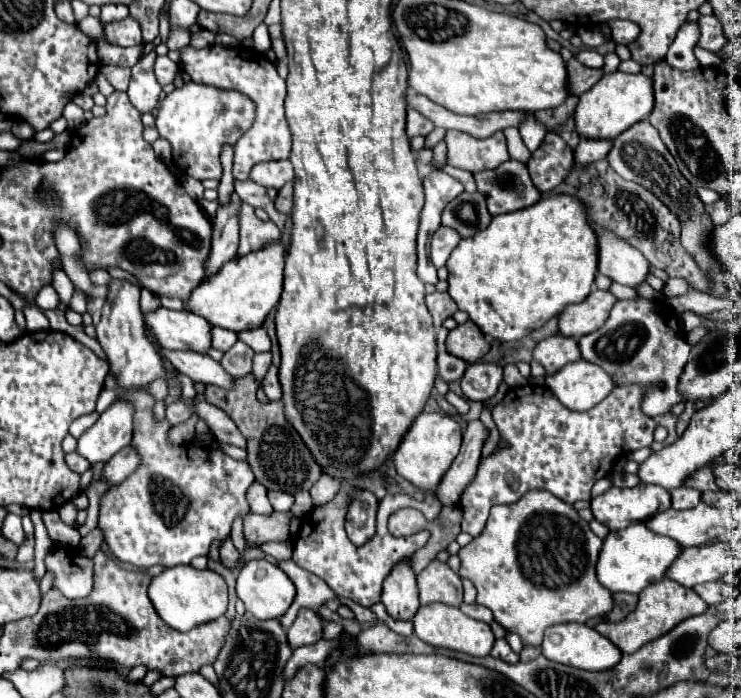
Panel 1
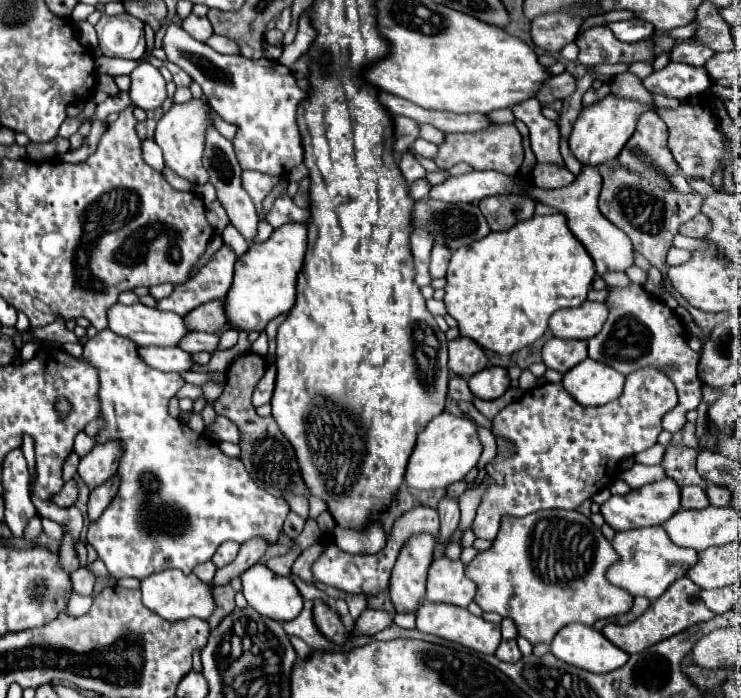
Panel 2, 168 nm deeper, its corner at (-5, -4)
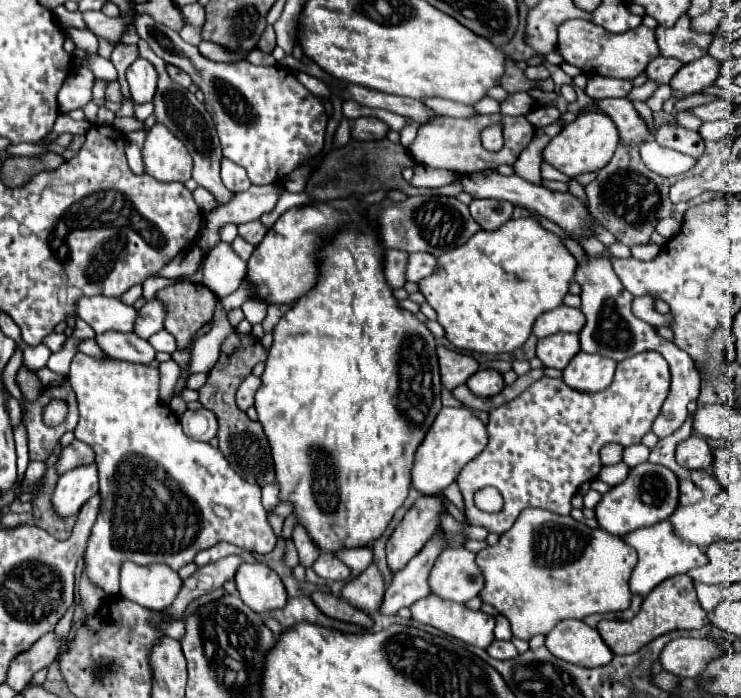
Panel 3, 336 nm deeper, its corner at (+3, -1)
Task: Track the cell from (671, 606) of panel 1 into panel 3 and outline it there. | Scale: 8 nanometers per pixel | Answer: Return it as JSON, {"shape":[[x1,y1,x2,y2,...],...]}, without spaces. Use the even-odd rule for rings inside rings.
{"shape":[[675,575,675,577,669,577,667,581,659,583,659,587,655,587,645,597,641,611,633,619,629,619,629,621,603,619,603,621,599,621,597,631,615,655,629,655,659,635,665,635,675,629,701,629,703,625,707,625,707,621,709,621,707,613,699,607,691,577,689,575]]}

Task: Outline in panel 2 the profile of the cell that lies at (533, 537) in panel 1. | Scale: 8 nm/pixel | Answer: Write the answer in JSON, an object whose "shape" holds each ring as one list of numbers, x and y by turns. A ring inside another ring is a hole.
{"shape":[[539,510,523,518,503,518,495,544,491,550,481,552,471,564,467,564,467,576,477,582,475,602,483,612,497,612,503,618,515,620,519,636,527,638,531,644,549,644,559,628,571,622,593,626,599,618,619,616,631,608,633,596,605,578,609,566,617,560,619,556,611,542,587,516,569,510]]}

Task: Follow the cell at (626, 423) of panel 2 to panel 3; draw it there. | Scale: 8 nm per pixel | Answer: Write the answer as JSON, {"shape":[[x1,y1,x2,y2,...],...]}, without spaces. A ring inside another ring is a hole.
{"shape":[[645,351,617,363,615,379,605,391,579,393,567,387,561,379,541,377,537,383,527,387,527,391,523,391,513,401,489,411,489,423,487,423,489,443,471,463,467,463,467,467,463,467,463,471,457,477,463,493,467,521,471,525,485,527,489,533,501,535,507,529,511,529,511,525,525,507,541,507,559,515,569,515,571,497,579,491,583,483,597,479,603,467,599,457,601,447,609,443,619,443,629,447,641,443,641,437,651,431,651,425,661,413,661,407,669,395,669,381,671,373,663,355,655,351],[487,485,497,487,505,499,505,505,499,513,483,513,473,505,473,493]]}

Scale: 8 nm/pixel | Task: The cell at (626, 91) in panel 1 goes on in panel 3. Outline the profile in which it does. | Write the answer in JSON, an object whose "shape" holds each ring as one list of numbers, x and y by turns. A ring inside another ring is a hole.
{"shape":[[589,111,579,115,573,123,565,125,559,135,551,139,551,143,543,149,543,159,563,171,567,177,577,177,587,171,599,171,605,167,619,143,619,131,617,125,609,115,603,111]]}

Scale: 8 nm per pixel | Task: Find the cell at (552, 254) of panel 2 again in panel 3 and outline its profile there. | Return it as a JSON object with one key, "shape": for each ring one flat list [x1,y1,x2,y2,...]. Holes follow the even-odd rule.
{"shape":[[523,217,511,219,495,231,479,231,465,245,441,255,437,259,435,273,421,279,419,289,427,303,437,311,437,321,443,325,447,339,457,349,497,355,511,353,513,349,521,347,529,339,535,319,563,303,575,269,577,259,569,253,563,239,541,227,537,217]]}

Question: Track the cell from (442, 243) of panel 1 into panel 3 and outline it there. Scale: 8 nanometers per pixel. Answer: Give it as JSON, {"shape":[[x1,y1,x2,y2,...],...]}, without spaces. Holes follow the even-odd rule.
{"shape":[[411,253,407,263,407,279,409,281,421,281,423,277,431,275,435,271,437,259,431,253]]}

